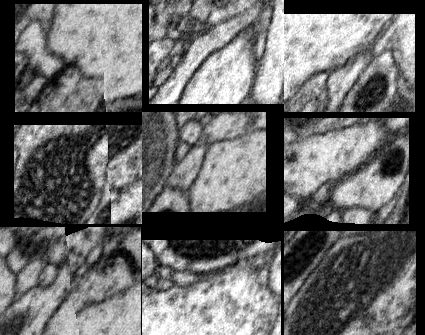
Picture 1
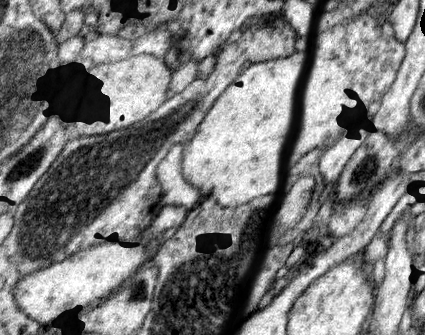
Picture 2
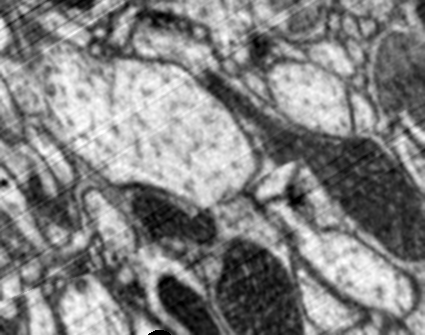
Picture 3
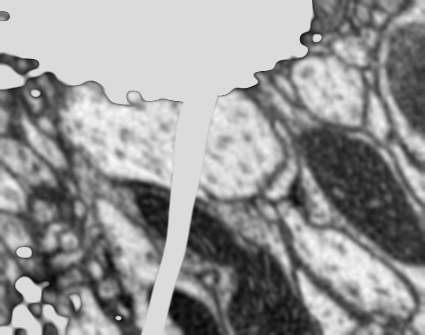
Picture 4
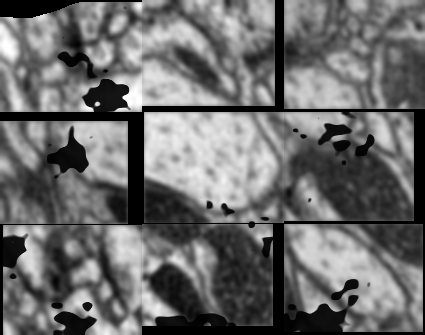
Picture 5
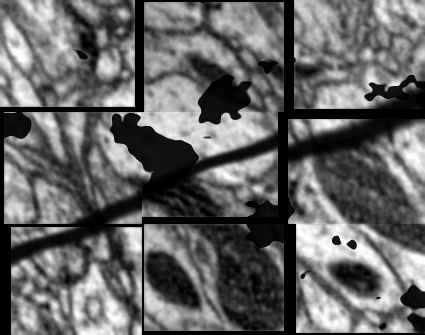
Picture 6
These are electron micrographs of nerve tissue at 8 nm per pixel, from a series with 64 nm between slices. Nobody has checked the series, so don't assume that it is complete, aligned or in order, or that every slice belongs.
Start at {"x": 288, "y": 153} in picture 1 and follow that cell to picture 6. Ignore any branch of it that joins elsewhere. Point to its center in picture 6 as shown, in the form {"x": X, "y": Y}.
{"x": 346, "y": 261}

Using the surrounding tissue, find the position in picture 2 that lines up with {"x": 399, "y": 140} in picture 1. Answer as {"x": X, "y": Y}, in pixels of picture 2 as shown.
{"x": 147, "y": 265}

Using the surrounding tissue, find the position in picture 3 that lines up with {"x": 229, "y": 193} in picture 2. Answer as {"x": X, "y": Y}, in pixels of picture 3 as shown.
{"x": 200, "y": 193}

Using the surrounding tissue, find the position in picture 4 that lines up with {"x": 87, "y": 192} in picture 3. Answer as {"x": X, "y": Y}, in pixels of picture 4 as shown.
{"x": 93, "y": 194}

